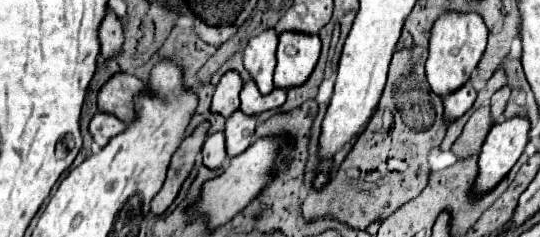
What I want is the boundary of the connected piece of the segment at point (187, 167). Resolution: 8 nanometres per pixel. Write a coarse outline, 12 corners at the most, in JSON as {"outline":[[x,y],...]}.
{"outline":[[203,122],[171,158],[167,180],[151,202],[163,214],[193,170],[207,136]]}

